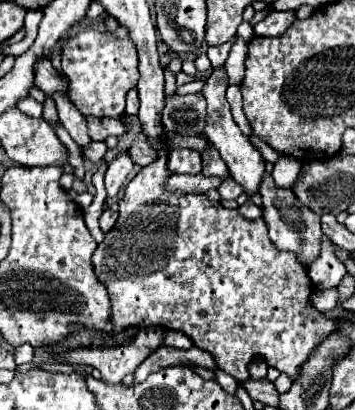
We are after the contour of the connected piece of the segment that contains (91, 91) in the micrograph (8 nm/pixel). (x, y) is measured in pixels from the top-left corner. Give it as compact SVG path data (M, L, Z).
M91 28L81 30L73 36L62 50L62 70L69 78L71 100L83 116L113 116L119 118L125 112L125 94L139 80L137 72L137 50L129 42L127 30L119 28L115 36L107 32L95 32Z

